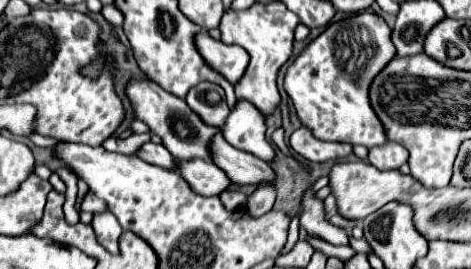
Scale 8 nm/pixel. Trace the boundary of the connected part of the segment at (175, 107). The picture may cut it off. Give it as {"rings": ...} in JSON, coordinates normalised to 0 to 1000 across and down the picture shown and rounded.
{"rings":[[[316,294],[278,301],[270,316],[270,353],[274,353],[274,368],[291,413],[291,435],[299,450],[308,450],[321,472],[321,487],[346,517],[346,532],[367,569],[367,584],[376,584],[384,599],[406,599],[406,591],[444,599],[444,584],[452,576],[448,569],[448,524],[469,487],[469,472],[435,465],[427,450],[427,435],[418,435],[418,420],[410,420],[397,398],[397,383],[389,368],[355,346],[350,331],[342,331],[338,316],[329,316]]]}

